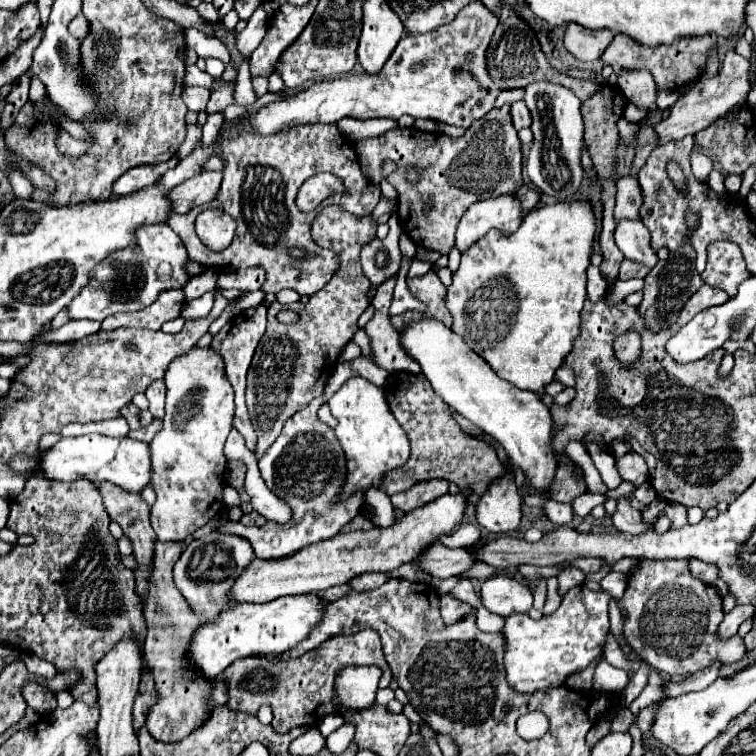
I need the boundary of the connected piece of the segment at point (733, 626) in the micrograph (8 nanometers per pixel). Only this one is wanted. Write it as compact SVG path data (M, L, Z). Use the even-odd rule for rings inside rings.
M739 605L739 607L735 607L735 609L733 609L731 613L727 613L725 619L721 621L719 631L717 631L717 637L719 637L719 639L729 639L729 637L737 635L739 625L741 625L745 619L753 617L753 615L755 615L755 607L753 607L753 605Z

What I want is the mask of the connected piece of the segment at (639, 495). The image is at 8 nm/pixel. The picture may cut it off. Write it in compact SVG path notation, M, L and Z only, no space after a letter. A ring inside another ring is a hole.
M643 483L641 487L637 487L637 489L635 489L633 497L635 497L635 499L639 499L641 503L649 505L649 503L655 499L655 491L651 491L651 485L649 485L649 483Z

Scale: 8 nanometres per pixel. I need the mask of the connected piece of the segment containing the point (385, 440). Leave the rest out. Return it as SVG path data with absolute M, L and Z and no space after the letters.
M353 377L347 383L343 383L343 387L331 397L329 407L331 415L337 419L333 431L345 451L347 461L347 475L339 497L335 499L335 503L339 503L349 499L357 491L363 491L365 495L371 487L379 487L389 471L403 467L407 463L411 455L411 445L407 433L389 411L383 389L375 387L363 377Z

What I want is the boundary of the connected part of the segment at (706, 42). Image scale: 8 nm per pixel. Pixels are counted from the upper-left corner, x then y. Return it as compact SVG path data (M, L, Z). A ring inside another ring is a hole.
M615 35L613 43L601 57L603 65L619 69L647 69L653 73L659 89L681 89L689 81L703 73L707 63L707 51L717 43L717 35L703 35L701 39L677 39L671 47L641 47L641 43L629 39L629 35Z

